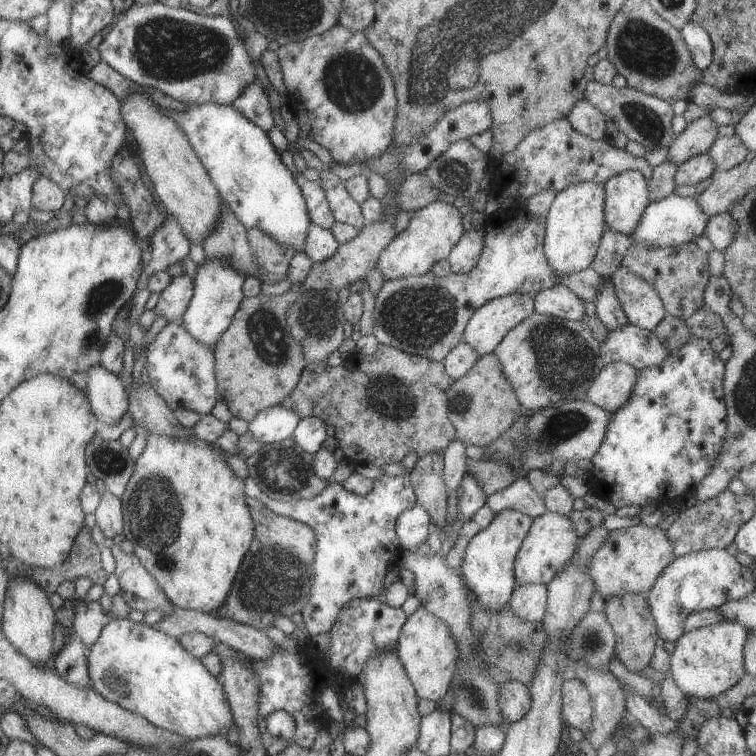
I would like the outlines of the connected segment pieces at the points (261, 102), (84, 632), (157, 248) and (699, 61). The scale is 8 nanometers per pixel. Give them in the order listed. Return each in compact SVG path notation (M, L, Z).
M253 82L251 86L247 86L242 94L239 94L230 104L263 131L267 132L269 128L273 128L273 116L271 116L269 102L258 83Z
M83 598L71 604L75 605L71 630L81 640L83 646L93 646L99 638L101 629L110 621L110 618L101 610L99 601L85 602Z
M171 214L165 216L163 224L157 226L153 238L147 243L151 252L151 259L141 266L141 281L139 289L143 289L147 278L155 272L165 271L175 262L181 262L189 254L189 242L185 240L183 230L177 226Z
M688 21L679 31L681 38L689 50L693 65L699 71L705 71L713 60L712 43L701 26Z

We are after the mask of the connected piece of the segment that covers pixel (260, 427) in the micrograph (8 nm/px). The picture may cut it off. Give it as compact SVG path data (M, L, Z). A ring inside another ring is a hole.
M279 405L261 410L247 422L247 432L262 445L287 439L293 433L300 418Z

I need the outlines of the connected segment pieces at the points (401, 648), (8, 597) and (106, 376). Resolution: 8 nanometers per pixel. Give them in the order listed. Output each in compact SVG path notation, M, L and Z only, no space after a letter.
M417 608L407 616L405 624L399 632L395 654L413 686L416 698L427 699L435 704L448 692L449 682L455 672L457 646L449 632L449 628L437 620L425 608Z
M31 578L8 580L7 594L3 598L2 633L17 652L37 666L51 665L55 658L53 628L56 617L56 612L49 605L46 592L37 583L33 584Z
M100 364L87 370L87 387L84 394L99 425L115 425L123 414L128 412L129 400L120 378L107 372Z

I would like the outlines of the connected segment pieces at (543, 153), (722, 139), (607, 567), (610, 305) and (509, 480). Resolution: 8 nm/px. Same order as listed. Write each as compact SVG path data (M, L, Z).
M566 118L553 120L553 122L545 124L545 126L531 130L531 132L515 146L514 150L511 150L511 152L505 154L505 156L501 156L500 161L501 172L505 175L509 174L505 176L505 182L507 182L507 178L511 176L513 181L517 182L519 198L524 200L543 190L553 190L553 192L557 194L574 183L591 181L597 182L597 184L603 184L609 180L609 178L625 170L637 170L641 172L646 182L651 180L652 174L651 166L647 164L644 157L635 158L635 156L631 156L629 152L626 152L625 149L620 150L619 148L613 147L609 144L607 138L599 141L590 140L573 130Z
M733 134L731 136L717 136L708 151L716 170L729 170L745 160L748 151L745 144Z
M629 526L613 530L593 550L593 556L586 563L586 573L593 582L594 590L603 599L622 597L628 594L646 594L655 583L655 578L676 558L671 550L665 531L658 526Z
M603 279L603 284L597 292L594 304L596 318L599 318L607 331L619 330L621 326L628 323L609 279Z
M466 458L465 468L466 473L477 480L486 496L504 490L516 480L513 466L503 462Z

